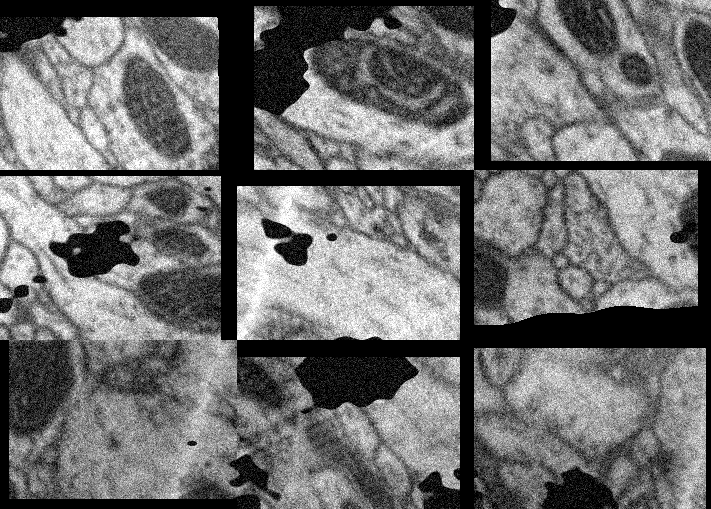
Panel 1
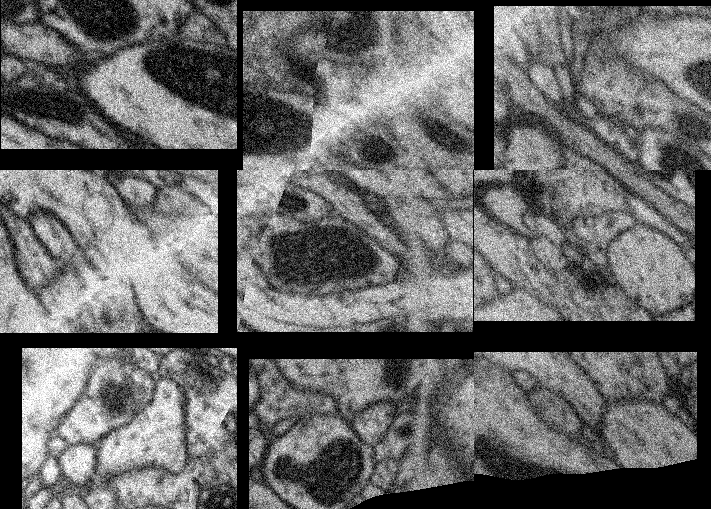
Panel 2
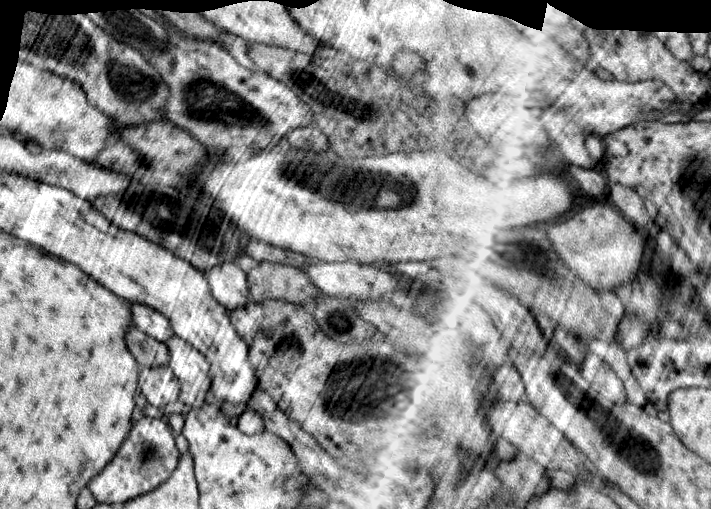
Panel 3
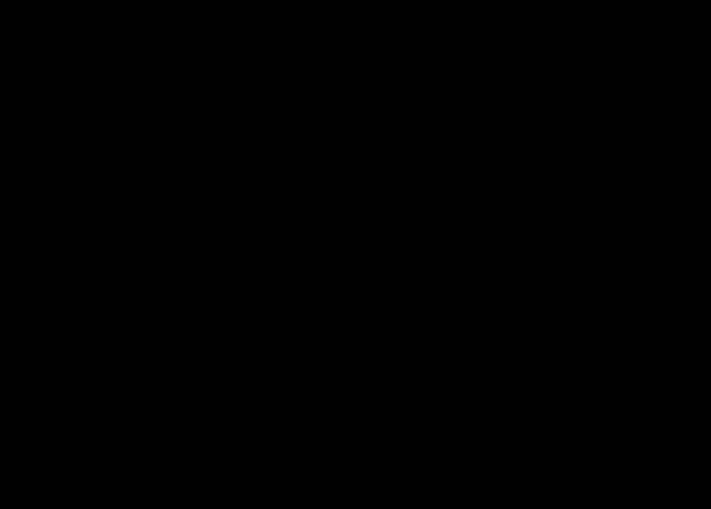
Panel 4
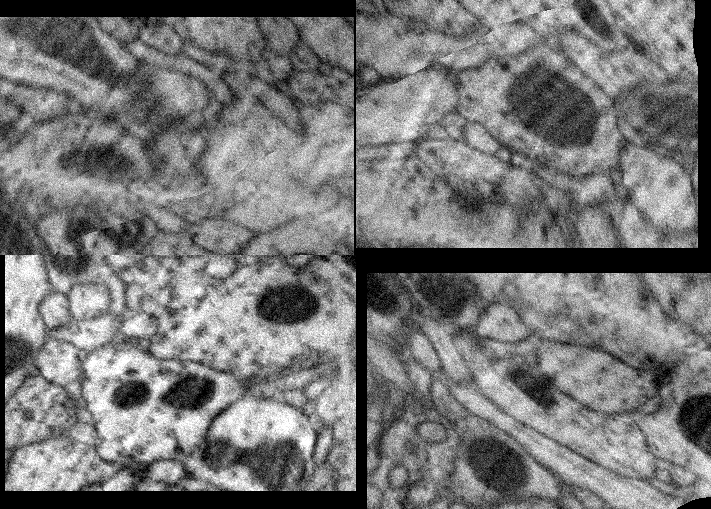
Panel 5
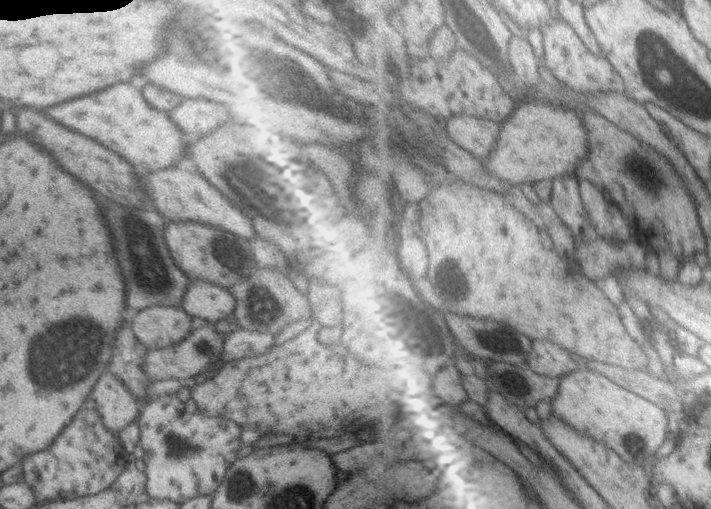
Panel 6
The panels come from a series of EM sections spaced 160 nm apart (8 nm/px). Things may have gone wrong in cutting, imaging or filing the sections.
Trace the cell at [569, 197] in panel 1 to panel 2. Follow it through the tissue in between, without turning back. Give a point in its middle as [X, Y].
[278, 399]

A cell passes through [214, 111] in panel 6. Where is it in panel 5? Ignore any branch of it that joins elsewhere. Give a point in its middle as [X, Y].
[46, 106]

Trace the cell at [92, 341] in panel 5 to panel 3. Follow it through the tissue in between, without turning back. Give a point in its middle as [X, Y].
[147, 352]

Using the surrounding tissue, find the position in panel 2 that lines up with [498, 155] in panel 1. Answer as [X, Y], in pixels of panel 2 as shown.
[568, 261]

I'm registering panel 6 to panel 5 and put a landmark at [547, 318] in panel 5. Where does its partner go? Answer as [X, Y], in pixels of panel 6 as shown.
[581, 350]

